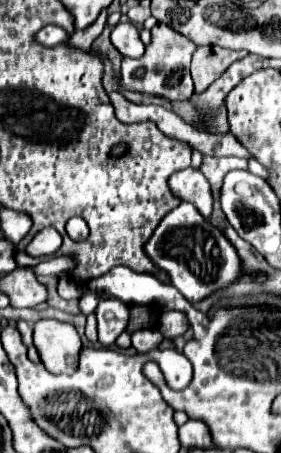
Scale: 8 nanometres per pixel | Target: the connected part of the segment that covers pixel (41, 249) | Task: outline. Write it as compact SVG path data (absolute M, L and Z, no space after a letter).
M42 229L32 243L26 247L26 253L32 257L48 257L62 245L62 237L56 229Z

